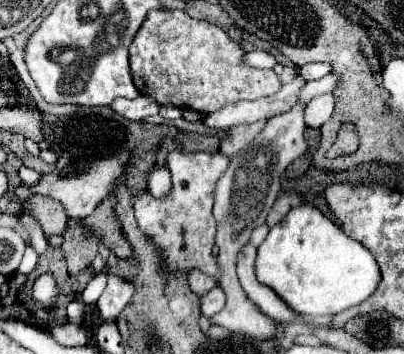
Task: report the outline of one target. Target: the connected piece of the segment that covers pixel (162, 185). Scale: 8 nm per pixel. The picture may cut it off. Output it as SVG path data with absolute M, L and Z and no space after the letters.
M152 167L150 175L148 175L148 191L156 197L156 199L164 199L166 195L170 195L170 171L168 167Z

